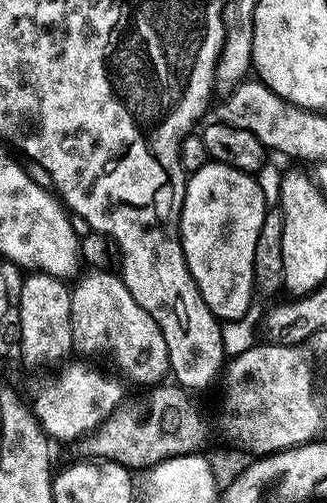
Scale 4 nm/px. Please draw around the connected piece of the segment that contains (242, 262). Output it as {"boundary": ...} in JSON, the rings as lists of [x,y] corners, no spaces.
{"boundary":[[[208,162],[201,170],[190,173],[179,219],[179,234],[183,238],[183,253],[205,306],[216,320],[239,320],[251,308],[251,299],[257,296],[254,280],[254,251],[258,234],[265,222],[269,205],[263,197],[261,186],[250,172],[242,172],[228,164]]]}

